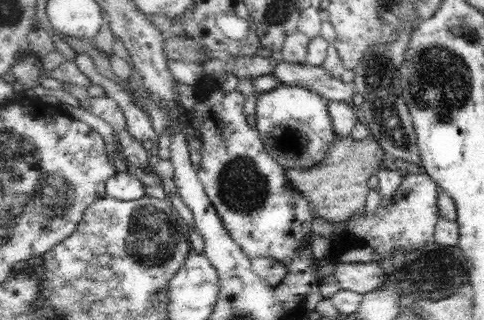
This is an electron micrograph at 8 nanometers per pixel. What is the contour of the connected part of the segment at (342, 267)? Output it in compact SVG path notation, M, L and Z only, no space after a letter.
M333 261L333 277L338 279L341 289L366 295L386 285L386 271L380 263Z

